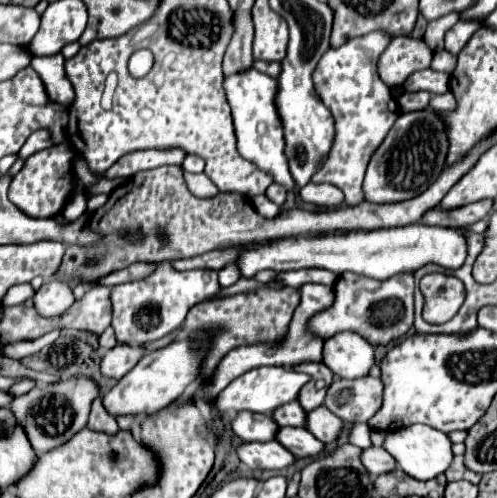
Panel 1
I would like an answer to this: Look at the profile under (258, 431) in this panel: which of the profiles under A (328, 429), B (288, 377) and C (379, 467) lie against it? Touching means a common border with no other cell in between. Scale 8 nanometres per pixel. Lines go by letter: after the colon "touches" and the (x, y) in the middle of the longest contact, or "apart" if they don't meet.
A: apart
B: touches (251, 411)
C: apart

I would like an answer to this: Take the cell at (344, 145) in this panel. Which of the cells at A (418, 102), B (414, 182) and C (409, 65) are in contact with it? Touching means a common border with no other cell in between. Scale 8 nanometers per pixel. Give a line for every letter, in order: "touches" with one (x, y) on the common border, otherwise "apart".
A: touches (398, 106)
B: touches (373, 156)
C: touches (377, 70)

